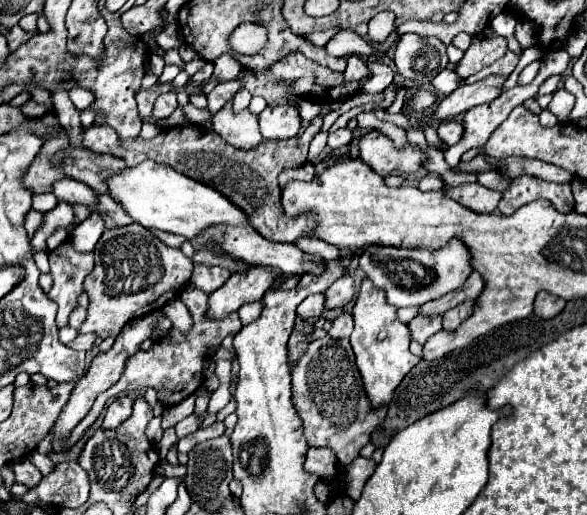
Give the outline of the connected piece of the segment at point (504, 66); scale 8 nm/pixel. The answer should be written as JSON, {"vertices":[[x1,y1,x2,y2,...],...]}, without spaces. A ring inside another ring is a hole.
{"vertices":[[507,52,503,58,499,58,495,64,491,64,491,66,487,66,487,68,483,68,483,70,479,70,477,74,473,74,473,76,469,76,467,80,463,80,463,82,467,82,467,84,473,84,473,82,477,82,477,80,483,80,483,78,487,78,487,76,491,76,491,74,501,74,501,76,509,76,513,70,515,70,515,66,517,66,517,54,513,54,513,52]]}

